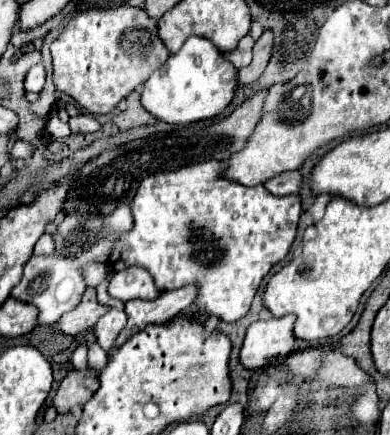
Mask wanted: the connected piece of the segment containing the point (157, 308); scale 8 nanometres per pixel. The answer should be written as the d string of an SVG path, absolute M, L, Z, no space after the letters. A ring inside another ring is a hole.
M183 285L183 289L173 289L173 291L163 291L157 299L153 301L141 301L133 299L125 303L127 311L127 325L121 331L117 339L117 347L123 345L131 335L143 331L151 323L167 323L171 321L177 313L189 309L199 293L197 285Z

